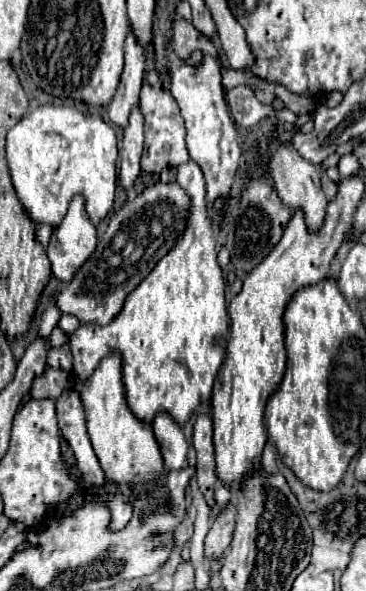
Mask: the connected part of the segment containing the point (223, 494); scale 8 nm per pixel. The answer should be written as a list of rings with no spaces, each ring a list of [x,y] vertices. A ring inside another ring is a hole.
[[[218,483],[218,487],[216,487],[216,507],[212,509],[212,515],[218,515],[220,511],[222,511],[222,507],[228,503],[228,501],[232,501],[232,497],[234,497],[234,491],[226,485],[226,483]]]

